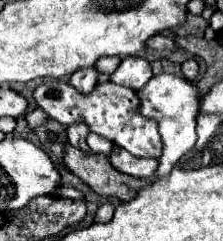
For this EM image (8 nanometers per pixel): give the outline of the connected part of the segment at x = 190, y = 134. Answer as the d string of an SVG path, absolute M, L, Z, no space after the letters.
M162 73L152 77L152 81L148 81L148 85L144 85L144 89L136 91L136 97L140 101L140 105L136 109L140 109L140 113L144 113L144 117L154 119L160 127L160 137L162 137L162 153L164 153L164 169L172 169L176 165L176 161L194 147L196 143L196 129L194 129L194 121L196 121L196 113L198 113L198 97L196 97L196 85L170 75L170 73Z

